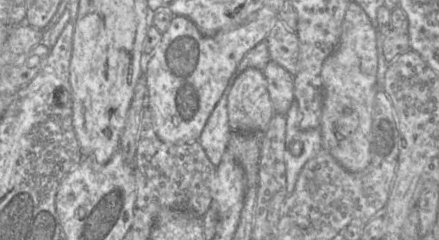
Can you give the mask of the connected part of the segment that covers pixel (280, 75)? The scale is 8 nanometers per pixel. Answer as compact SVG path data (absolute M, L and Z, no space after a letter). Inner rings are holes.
M270 60L262 71L275 113L286 115L294 97L294 77L282 66Z

